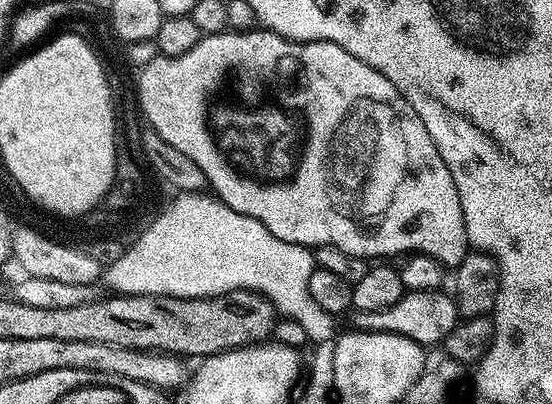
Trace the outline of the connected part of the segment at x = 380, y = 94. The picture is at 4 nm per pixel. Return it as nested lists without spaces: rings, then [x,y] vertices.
[[[266,28],[224,32],[204,36],[197,48],[185,52],[185,56],[158,56],[142,67],[138,74],[139,106],[147,117],[146,125],[177,152],[189,156],[189,160],[193,160],[193,164],[205,172],[208,187],[212,191],[215,189],[213,194],[216,199],[233,208],[233,212],[241,212],[257,220],[269,228],[275,238],[308,248],[336,246],[341,248],[341,252],[368,260],[387,260],[390,254],[407,256],[412,252],[433,256],[448,268],[460,266],[465,260],[469,243],[465,232],[465,216],[461,212],[461,196],[457,192],[457,184],[453,184],[453,176],[449,176],[445,160],[441,160],[441,152],[437,152],[437,144],[433,144],[433,136],[429,136],[425,124],[421,124],[421,116],[413,112],[393,83],[381,76],[377,68],[369,68],[369,64],[357,60],[357,56],[349,56],[345,48],[332,42],[291,42]]]

